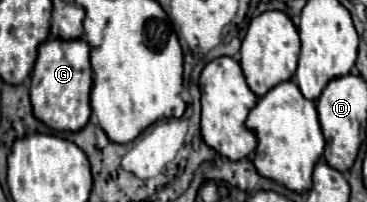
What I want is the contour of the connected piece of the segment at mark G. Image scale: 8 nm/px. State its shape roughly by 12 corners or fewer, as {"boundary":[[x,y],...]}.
{"boundary":[[90,45],[38,47],[30,101],[56,131],[90,119]]}

